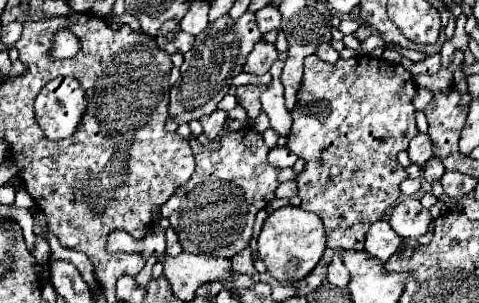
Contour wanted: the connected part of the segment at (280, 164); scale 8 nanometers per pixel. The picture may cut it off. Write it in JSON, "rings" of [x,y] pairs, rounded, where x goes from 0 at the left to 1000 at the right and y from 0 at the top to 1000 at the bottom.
{"rings":[[[568,488],[559,508],[559,528],[576,554],[605,554],[622,528],[622,515],[614,502],[605,502],[601,488]]]}

